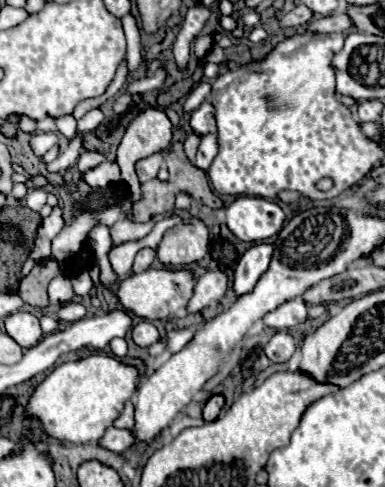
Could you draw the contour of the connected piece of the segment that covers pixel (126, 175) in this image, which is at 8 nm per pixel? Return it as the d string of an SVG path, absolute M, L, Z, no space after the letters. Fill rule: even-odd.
M146 107L142 109L126 127L124 139L118 147L116 163L122 171L122 181L128 185L128 199L140 199L140 182L134 171L134 163L142 157L158 153L170 145L172 123L162 109Z

